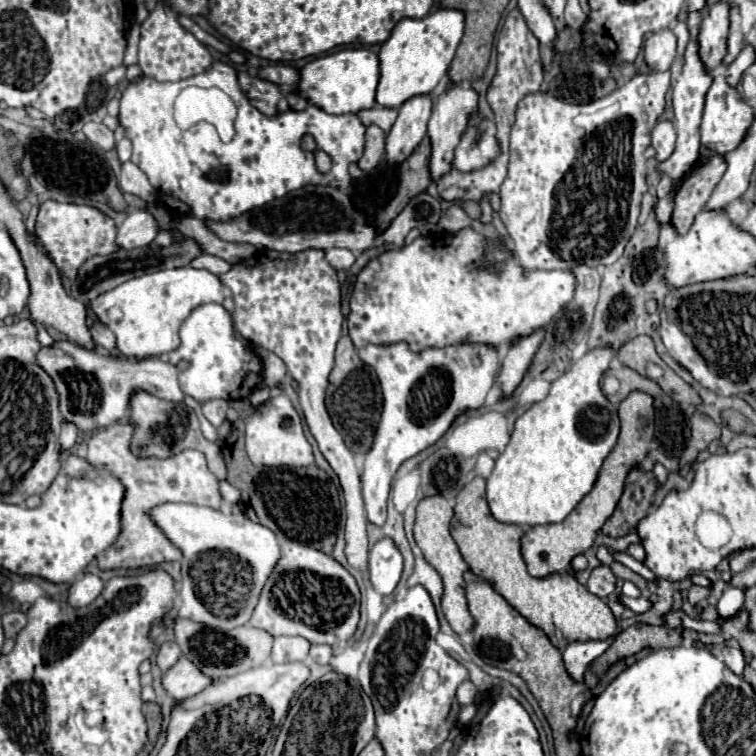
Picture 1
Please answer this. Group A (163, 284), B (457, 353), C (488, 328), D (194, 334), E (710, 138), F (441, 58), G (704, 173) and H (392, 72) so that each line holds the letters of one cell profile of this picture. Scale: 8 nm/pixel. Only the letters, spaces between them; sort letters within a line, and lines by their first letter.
A
B
C
D
E
F H
G

